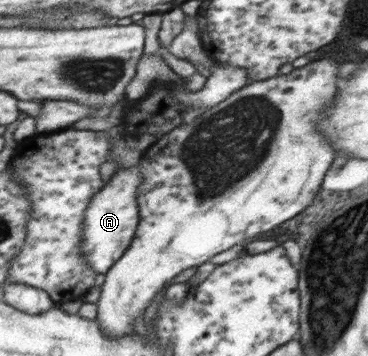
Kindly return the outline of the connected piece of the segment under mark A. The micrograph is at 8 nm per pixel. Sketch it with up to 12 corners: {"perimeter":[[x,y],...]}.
{"perimeter":[[139,164],[93,198],[82,253],[105,273],[134,240]]}

